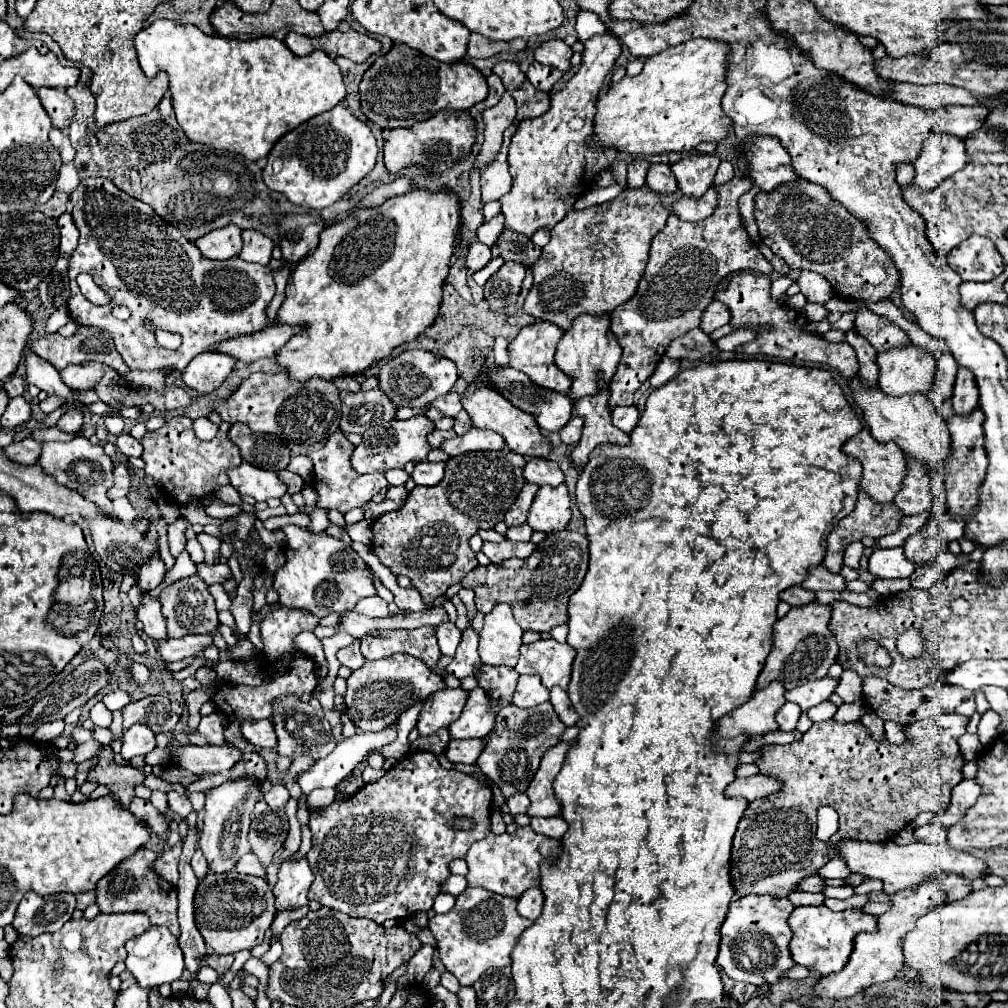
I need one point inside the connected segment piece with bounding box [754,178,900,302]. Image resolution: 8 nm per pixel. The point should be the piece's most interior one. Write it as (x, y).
(798, 221)

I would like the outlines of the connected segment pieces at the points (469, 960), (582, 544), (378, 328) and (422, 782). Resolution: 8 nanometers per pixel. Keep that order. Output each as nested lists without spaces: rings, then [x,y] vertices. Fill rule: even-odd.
[[[466,888],[450,912],[430,918],[428,928],[438,942],[440,960],[446,970],[452,972],[462,986],[472,986],[488,968],[510,966],[510,952],[530,924],[530,920],[516,912],[516,900],[492,896],[482,888]]]
[[[550,532],[532,552],[530,558],[502,560],[500,564],[478,566],[464,576],[462,586],[476,592],[476,608],[488,614],[494,604],[508,602],[522,630],[550,632],[558,624],[566,624],[568,598],[580,588],[588,568],[588,540],[578,532]]]
[[[410,190],[404,196],[396,196],[392,200],[386,200],[380,208],[354,210],[342,222],[334,222],[334,224],[326,226],[322,230],[322,240],[320,240],[318,248],[292,268],[292,276],[288,280],[288,286],[286,286],[286,300],[282,302],[282,306],[276,314],[276,324],[290,324],[290,326],[302,328],[298,334],[294,334],[276,352],[276,360],[286,370],[286,374],[292,380],[310,380],[314,376],[324,378],[324,380],[334,380],[338,376],[364,374],[370,366],[378,364],[382,358],[388,358],[394,348],[412,342],[428,326],[432,326],[436,316],[438,316],[440,302],[442,302],[442,284],[444,284],[448,270],[450,270],[450,260],[452,260],[452,252],[454,252],[452,240],[456,238],[456,228],[460,228],[460,202],[458,202],[458,198],[452,192],[428,192],[428,190]]]
[[[412,752],[408,756],[404,756],[404,760],[396,766],[392,766],[390,770],[386,770],[386,774],[372,782],[372,784],[366,784],[362,790],[358,790],[356,794],[344,798],[344,800],[334,800],[330,806],[326,808],[316,808],[320,810],[320,814],[316,814],[316,810],[310,810],[310,832],[312,832],[312,848],[310,852],[306,854],[308,858],[308,864],[312,868],[312,874],[314,874],[314,882],[308,890],[308,900],[318,900],[322,902],[324,906],[332,908],[332,910],[338,910],[338,912],[344,912],[348,916],[356,916],[356,918],[368,918],[368,920],[374,920],[376,924],[382,924],[384,920],[388,918],[394,918],[394,920],[404,920],[404,918],[410,918],[414,916],[416,912],[428,912],[434,904],[434,898],[440,894],[440,888],[442,888],[442,882],[450,876],[450,870],[448,870],[448,864],[456,858],[466,858],[466,852],[468,848],[472,846],[472,842],[476,840],[482,840],[488,836],[490,832],[490,808],[492,808],[492,790],[482,784],[480,780],[474,780],[472,776],[468,774],[462,774],[462,772],[456,772],[456,770],[446,770],[440,766],[436,754],[432,752]],[[458,816],[470,816],[474,818],[474,828],[464,832],[464,830],[454,830],[450,826],[450,822]]]

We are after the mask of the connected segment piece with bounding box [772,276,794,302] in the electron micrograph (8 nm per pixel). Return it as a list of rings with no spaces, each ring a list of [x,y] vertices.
[[[780,276],[780,278],[776,278],[776,280],[772,282],[772,298],[774,298],[776,302],[780,302],[780,296],[788,290],[788,286],[790,286],[792,282],[794,282],[794,280],[788,278],[788,276]]]

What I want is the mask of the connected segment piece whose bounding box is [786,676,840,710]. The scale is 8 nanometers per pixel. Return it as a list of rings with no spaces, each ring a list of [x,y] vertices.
[[[824,676],[814,682],[806,682],[802,686],[796,686],[794,690],[788,690],[786,700],[800,704],[802,710],[808,710],[808,708],[818,706],[820,702],[828,700],[830,694],[836,690],[838,682],[840,682],[840,678],[830,678],[830,676]]]

